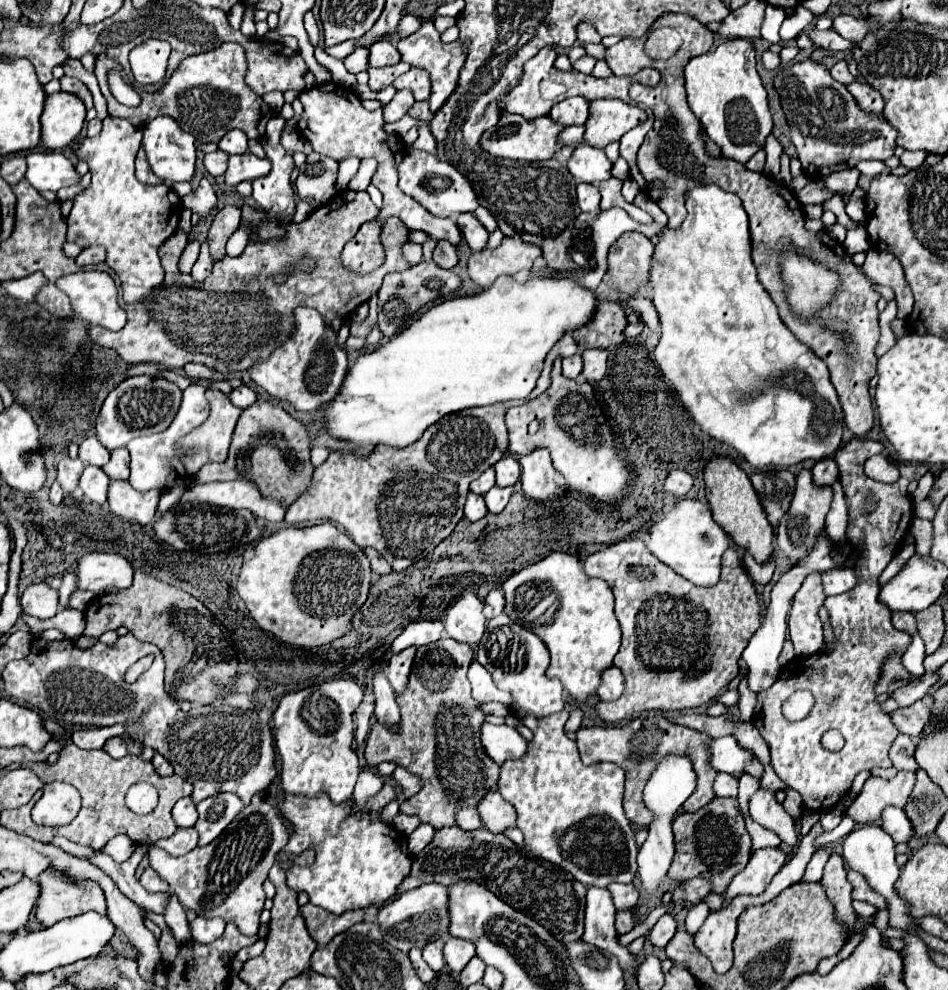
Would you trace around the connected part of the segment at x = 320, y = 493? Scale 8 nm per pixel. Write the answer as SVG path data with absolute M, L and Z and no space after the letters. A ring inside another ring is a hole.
M505 401L493 407L481 407L447 415L431 425L423 437L407 449L393 449L379 445L369 457L355 457L353 453L331 453L323 465L313 473L311 487L289 507L285 521L289 525L305 521L331 521L341 525L351 539L361 547L377 549L393 567L393 571L405 571L415 561L427 557L443 539L447 539L459 519L463 517L463 505L471 481L475 481L485 469L493 467L507 451L507 427L503 423L505 411L519 405L519 401Z

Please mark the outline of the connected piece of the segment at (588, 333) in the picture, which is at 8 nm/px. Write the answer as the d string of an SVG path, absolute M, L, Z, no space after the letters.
M599 303L595 319L589 325L573 331L571 335L581 349L589 349L589 347L609 349L625 341L623 335L625 327L627 327L627 315L621 309L621 305Z

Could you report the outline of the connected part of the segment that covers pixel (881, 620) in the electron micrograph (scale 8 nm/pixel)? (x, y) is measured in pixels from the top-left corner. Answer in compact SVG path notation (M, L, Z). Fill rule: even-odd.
M853 437L835 453L839 481L845 489L845 501L849 509L847 541L857 549L857 559L853 563L857 585L847 593L825 599L835 643L831 647L825 645L825 649L809 657L795 657L781 669L777 681L767 691L757 695L757 717L753 723L771 749L771 767L791 789L801 795L803 807L817 813L833 809L849 793L859 771L891 767L889 747L899 735L897 727L891 723L891 717L881 711L873 689L879 681L879 671L885 657L895 649L905 651L911 643L911 635L897 631L889 621L889 609L879 603L879 575L901 547L903 535L907 535L911 529L913 499L907 491L907 485L913 479L919 481L927 473L927 465L903 463L899 465L901 477L897 483L879 483L863 473L863 465L871 455L879 455L883 451L885 447L877 441ZM867 493L871 493L877 501L877 509L871 515L863 515L861 509L861 501ZM797 689L809 689L815 697L815 705L805 719L787 721L781 713L781 705ZM829 729L839 729L845 737L845 747L839 753L831 753L821 745L821 737Z

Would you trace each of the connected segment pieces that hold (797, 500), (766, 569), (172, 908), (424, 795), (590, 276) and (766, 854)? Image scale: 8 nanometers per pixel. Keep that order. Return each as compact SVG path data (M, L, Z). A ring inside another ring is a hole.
M801 469L797 473L797 487L795 487L795 493L793 493L791 507L783 515L783 519L779 521L779 527L777 527L777 545L781 547L783 553L787 553L787 557L793 563L801 561L813 549L819 535L825 533L823 521L829 513L829 507L831 507L831 487L817 487L813 483L811 469Z
M745 553L745 559L743 559L743 561L745 561L745 567L747 567L749 577L753 577L755 583L767 585L769 581L771 581L773 571L775 571L775 561L773 561L773 559L771 559L769 563L759 565L759 563L755 563L755 559L753 559L749 553Z
M169 891L169 903L165 905L165 915L163 915L163 917L165 917L165 923L173 929L175 941L177 941L179 945L183 945L185 941L191 939L189 927L187 927L187 915L185 915L185 911L183 911L183 905L179 903L177 897L171 895L171 891Z
M449 637L419 647L409 687L397 697L401 707L399 733L375 723L365 747L369 767L377 767L383 761L397 761L409 773L423 779L423 789L403 801L401 813L417 815L421 823L433 823L435 829L453 825L459 809L477 807L483 795L499 781L499 765L485 755L479 739L485 713L479 711L479 703L471 697L471 685L467 681L471 659L473 649Z
M615 207L609 211L603 211L601 217L593 223L593 245L595 245L595 269L589 271L587 275L583 275L581 285L585 285L587 289L597 289L597 285L601 283L605 271L607 271L607 251L611 247L611 243L615 243L615 239L619 239L625 231L629 229L639 229L643 231L647 237L657 235L657 231L661 229L657 223L651 225L643 225L637 223L635 219L631 219L623 209Z
M759 849L753 853L751 861L747 863L745 871L741 871L739 875L733 877L731 885L727 887L725 893L720 894L725 899L733 899L737 895L759 895L765 891L765 887L769 885L769 881L773 879L773 875L785 865L787 855L779 849Z

